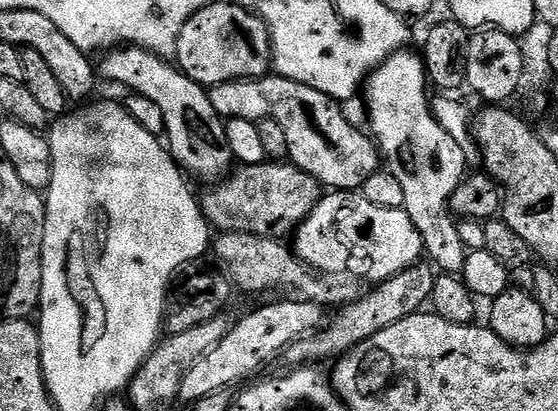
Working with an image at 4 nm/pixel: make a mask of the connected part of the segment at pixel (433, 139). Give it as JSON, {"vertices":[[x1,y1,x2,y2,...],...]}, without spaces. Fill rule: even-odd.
{"vertices":[[402,50,396,56,386,60,363,85,363,97,365,96,365,104,369,107,369,124,373,127,371,136,382,157,387,161,387,170,395,174,395,178,399,178,399,183,403,186,405,213,409,215,411,222,415,222,423,238,424,255,442,273,459,274,465,265,467,249,460,236,458,221,450,213,449,199,467,175,467,169,465,169,467,157,459,144,439,126,439,122,432,116,431,85,427,79,424,59,418,53,416,56,409,51]]}

